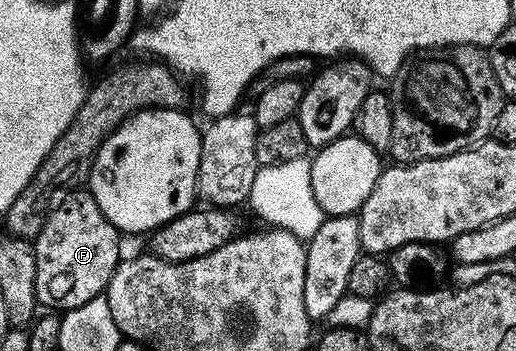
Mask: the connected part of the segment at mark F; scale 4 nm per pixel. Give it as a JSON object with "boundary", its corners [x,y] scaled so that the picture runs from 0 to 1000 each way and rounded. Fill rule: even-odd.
{"boundary":[[[145,538],[107,587],[103,607],[85,630],[72,681],[64,684],[70,732],[70,846],[83,877],[126,892],[165,869],[180,849],[196,843],[213,809],[213,792],[233,746],[229,726],[233,661],[202,618],[194,584],[178,564],[172,541]]]}

